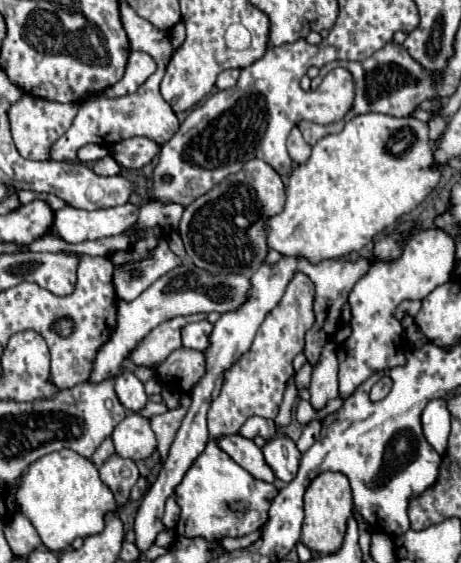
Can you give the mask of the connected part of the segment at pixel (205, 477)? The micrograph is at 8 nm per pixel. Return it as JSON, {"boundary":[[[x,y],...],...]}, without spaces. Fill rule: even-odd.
{"boundary":[[[208,440],[204,452],[192,462],[174,494],[182,510],[176,534],[186,538],[218,540],[224,536],[238,538],[260,530],[266,524],[270,504],[278,490],[274,484],[250,476],[214,440]]]}

